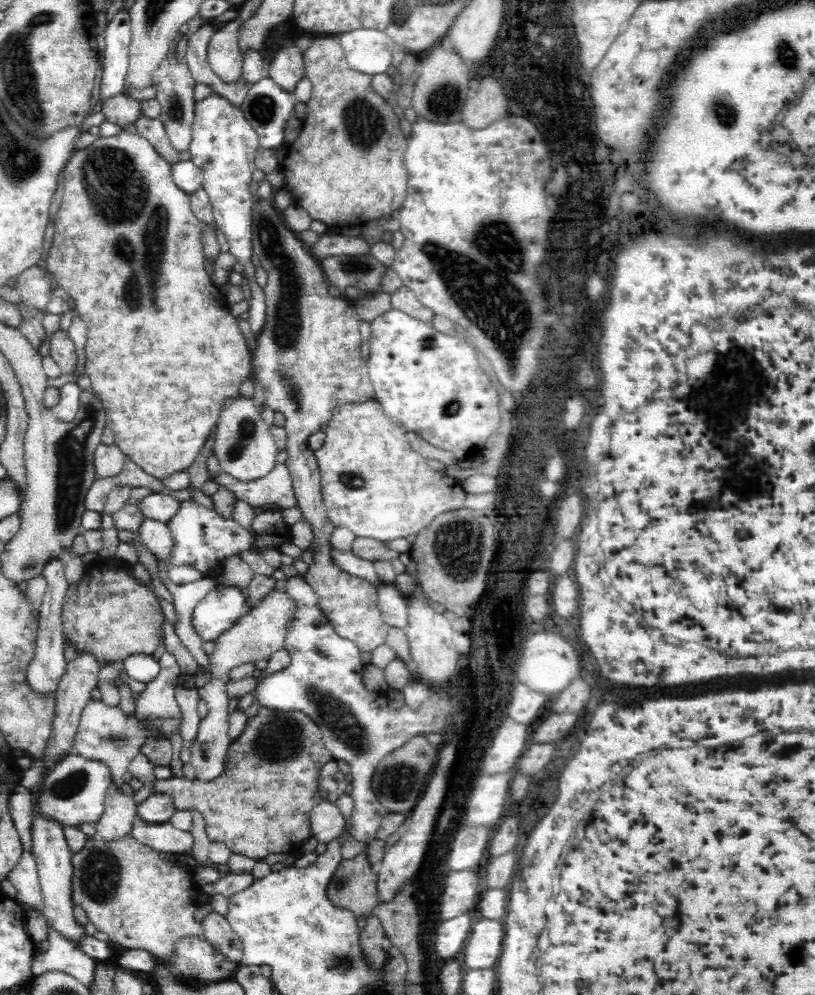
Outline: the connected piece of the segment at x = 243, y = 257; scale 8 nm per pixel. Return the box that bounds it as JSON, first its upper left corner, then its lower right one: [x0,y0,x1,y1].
[187,94,266,336]

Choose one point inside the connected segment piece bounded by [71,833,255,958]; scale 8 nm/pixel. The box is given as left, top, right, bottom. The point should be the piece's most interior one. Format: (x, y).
(142, 901)

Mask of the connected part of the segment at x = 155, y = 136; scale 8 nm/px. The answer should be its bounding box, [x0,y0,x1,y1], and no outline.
[131,116,183,164]

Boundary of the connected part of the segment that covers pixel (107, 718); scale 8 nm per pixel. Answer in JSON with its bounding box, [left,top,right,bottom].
[73,699,181,786]

